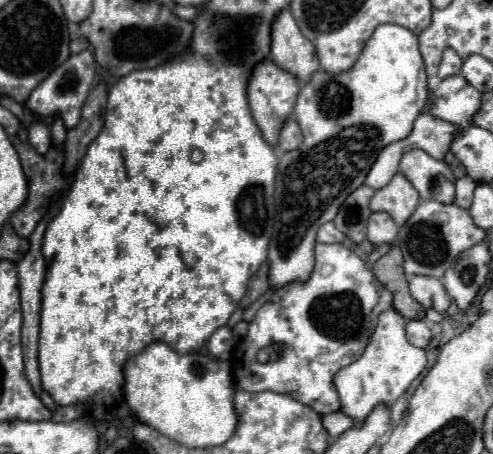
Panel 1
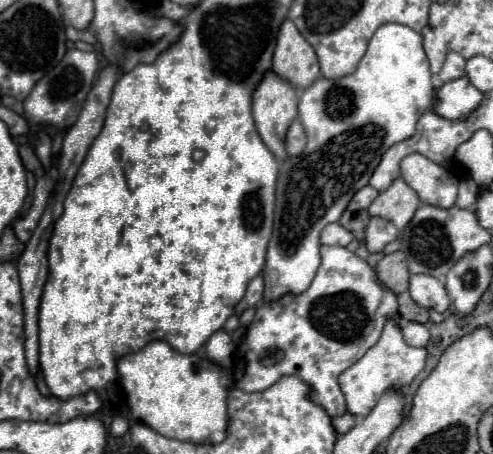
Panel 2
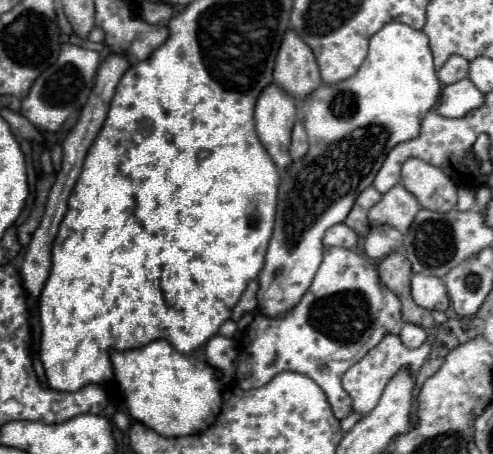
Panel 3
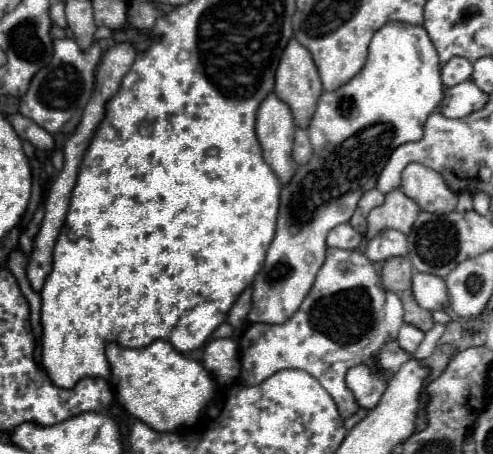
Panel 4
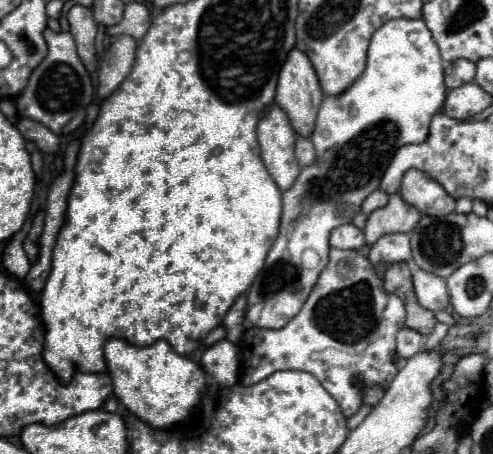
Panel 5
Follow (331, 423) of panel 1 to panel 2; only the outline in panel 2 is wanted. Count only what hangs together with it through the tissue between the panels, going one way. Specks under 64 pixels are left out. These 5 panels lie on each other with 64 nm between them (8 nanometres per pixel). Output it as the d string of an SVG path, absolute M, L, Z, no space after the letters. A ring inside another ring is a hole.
M344 414L344 416L338 416L338 418L332 418L332 424L334 424L338 434L346 434L356 424L356 416Z

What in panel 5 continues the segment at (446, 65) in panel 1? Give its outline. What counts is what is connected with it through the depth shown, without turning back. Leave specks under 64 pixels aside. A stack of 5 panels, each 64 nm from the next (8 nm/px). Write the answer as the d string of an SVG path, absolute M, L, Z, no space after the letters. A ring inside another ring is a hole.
M456 60L448 70L446 70L446 86L448 88L458 88L462 84L472 82L476 76L476 64L468 60Z

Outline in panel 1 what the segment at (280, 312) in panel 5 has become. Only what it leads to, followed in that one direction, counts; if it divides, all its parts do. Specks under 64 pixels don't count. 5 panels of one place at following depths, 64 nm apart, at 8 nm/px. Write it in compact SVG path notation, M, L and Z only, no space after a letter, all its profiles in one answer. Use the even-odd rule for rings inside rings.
M380 24L350 72L340 76L318 72L308 84L304 84L294 108L294 118L302 128L304 142L298 150L282 154L276 176L276 216L268 250L268 280L272 290L284 288L292 282L308 280L314 268L314 246L320 224L334 220L340 204L344 204L344 200L364 184L364 178L370 166L376 162L378 152L412 132L416 116L428 104L426 80L428 76L418 50L418 36L398 24Z

